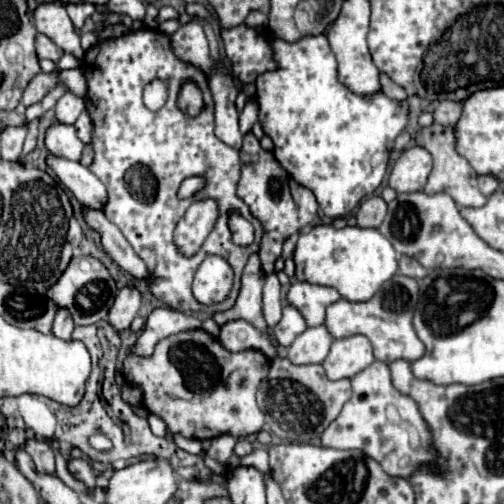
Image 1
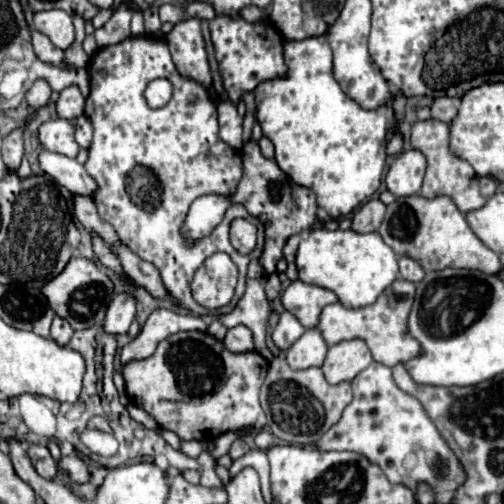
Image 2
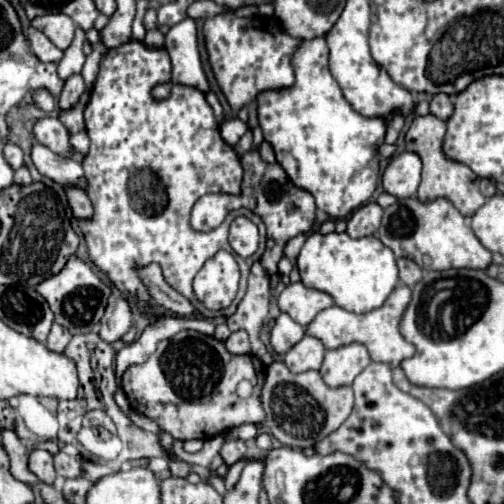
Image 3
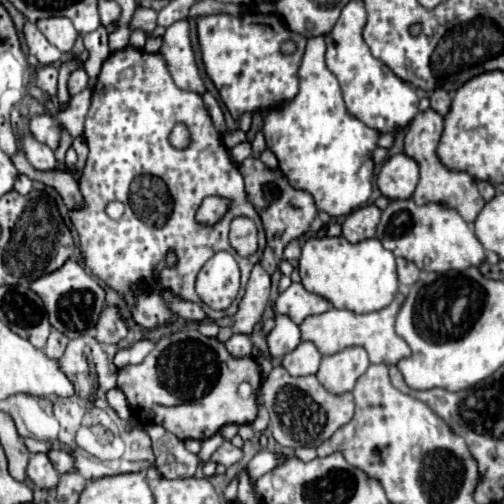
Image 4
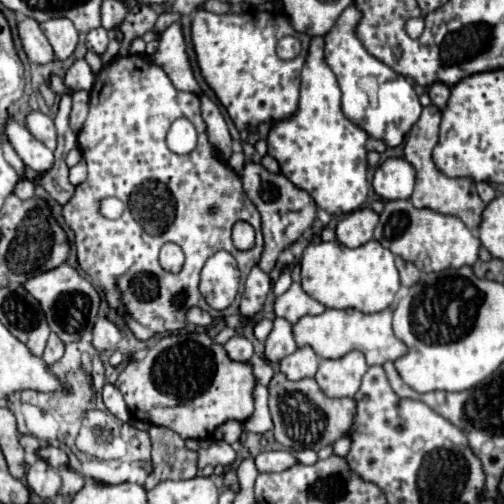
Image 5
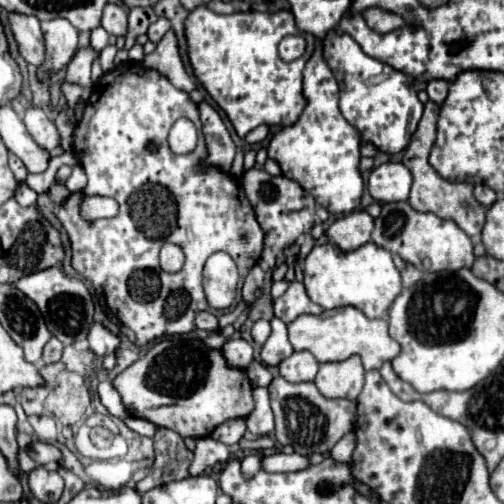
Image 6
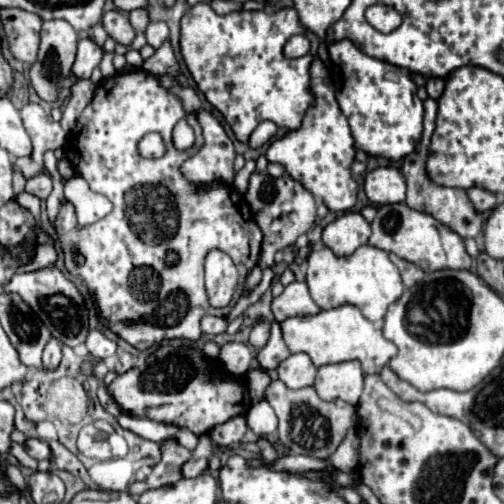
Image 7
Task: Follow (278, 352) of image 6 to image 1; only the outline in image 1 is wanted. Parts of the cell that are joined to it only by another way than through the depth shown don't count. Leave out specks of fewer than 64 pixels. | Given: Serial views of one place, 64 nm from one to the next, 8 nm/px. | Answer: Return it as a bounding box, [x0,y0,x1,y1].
[274,306,306,346]

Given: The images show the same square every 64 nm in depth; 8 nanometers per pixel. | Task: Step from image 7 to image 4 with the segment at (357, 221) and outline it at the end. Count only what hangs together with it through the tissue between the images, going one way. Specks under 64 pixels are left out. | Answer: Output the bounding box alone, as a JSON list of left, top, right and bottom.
[342,204,380,242]

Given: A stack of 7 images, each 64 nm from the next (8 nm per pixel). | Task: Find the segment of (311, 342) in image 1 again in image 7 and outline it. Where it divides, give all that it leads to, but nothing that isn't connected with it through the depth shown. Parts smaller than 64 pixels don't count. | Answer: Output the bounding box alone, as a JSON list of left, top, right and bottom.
[278,354,316,388]

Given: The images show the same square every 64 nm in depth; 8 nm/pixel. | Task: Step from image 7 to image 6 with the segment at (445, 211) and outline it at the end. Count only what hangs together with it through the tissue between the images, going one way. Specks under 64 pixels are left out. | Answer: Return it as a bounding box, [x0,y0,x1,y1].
[402,102,486,236]

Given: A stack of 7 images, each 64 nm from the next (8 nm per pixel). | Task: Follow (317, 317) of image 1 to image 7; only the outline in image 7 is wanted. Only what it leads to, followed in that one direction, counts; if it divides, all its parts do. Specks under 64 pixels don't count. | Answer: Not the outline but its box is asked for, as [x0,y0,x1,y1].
[272,282,320,322]

